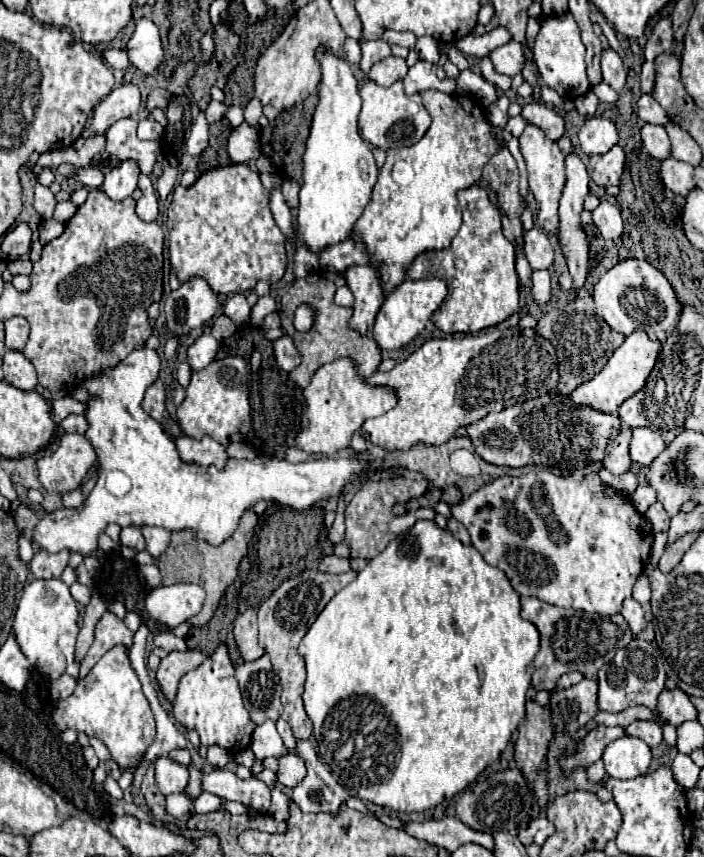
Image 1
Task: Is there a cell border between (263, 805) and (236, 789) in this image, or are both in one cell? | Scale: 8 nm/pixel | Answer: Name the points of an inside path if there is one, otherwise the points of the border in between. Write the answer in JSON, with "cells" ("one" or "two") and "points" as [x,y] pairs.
{"cells":"one","points":[[265,798],[260,789]]}

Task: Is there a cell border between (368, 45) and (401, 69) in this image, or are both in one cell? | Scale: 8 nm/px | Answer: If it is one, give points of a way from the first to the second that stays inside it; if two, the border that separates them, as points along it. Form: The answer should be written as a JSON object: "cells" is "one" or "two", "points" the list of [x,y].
{"cells":"two","points":[[365,73],[371,69],[371,66],[373,66],[375,62],[383,60],[383,58],[388,58],[392,55]]}

